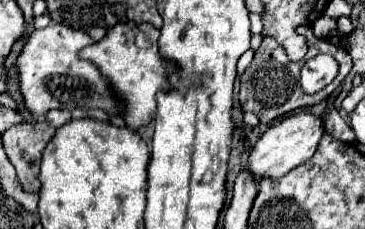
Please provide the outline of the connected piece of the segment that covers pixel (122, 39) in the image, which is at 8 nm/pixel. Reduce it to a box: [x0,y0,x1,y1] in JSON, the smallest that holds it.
[81,22,171,130]

